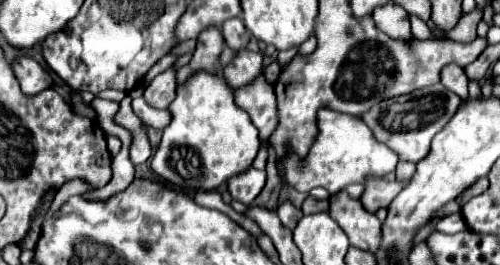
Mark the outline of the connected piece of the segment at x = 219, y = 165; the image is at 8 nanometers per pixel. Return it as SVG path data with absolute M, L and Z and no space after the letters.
M204 69L192 73L186 83L178 85L176 97L168 107L172 121L164 127L160 149L152 159L152 171L160 175L166 183L174 185L178 191L194 195L194 191L214 191L220 189L228 177L248 169L260 149L258 129L252 125L248 113L234 105L232 87L224 81L224 77L216 73L208 73Z

